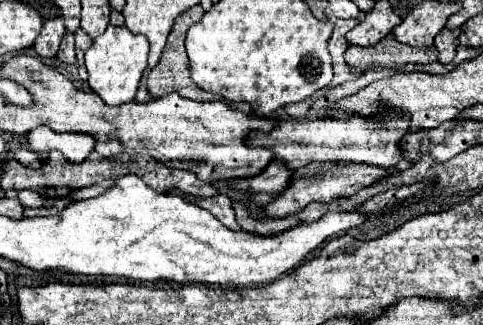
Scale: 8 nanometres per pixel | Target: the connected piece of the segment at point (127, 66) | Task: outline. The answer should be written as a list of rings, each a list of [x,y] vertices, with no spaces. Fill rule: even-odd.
[[[109,25],[103,35],[93,39],[93,45],[85,51],[85,65],[89,73],[89,87],[99,93],[107,105],[123,105],[135,99],[143,69],[147,67],[149,43],[141,35],[133,35],[127,27]]]

